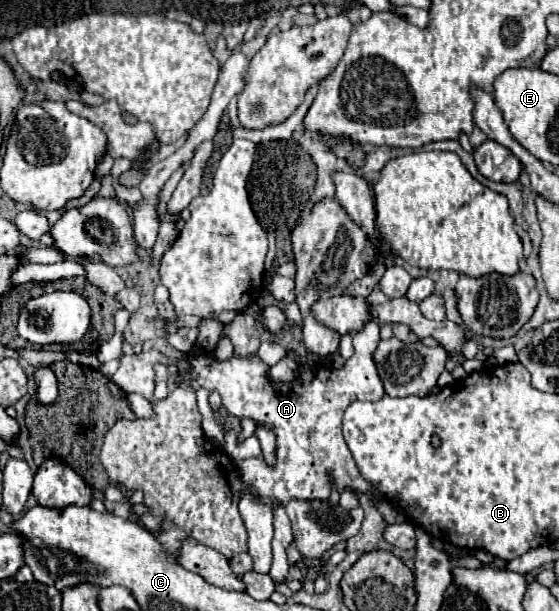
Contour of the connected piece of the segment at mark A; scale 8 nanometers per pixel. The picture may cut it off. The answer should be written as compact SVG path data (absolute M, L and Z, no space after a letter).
M370 320L366 328L354 338L354 356L346 360L342 368L322 366L314 370L312 380L302 382L298 376L290 382L280 382L270 376L270 366L264 364L256 354L244 358L234 354L228 360L216 360L212 352L202 352L198 356L182 356L174 360L164 352L150 348L138 354L124 354L120 358L120 368L112 376L126 394L140 394L153 401L156 388L154 364L174 364L178 368L178 384L190 386L194 390L206 388L216 390L222 396L224 408L238 420L254 420L256 424L272 430L276 434L276 464L268 466L264 458L246 458L234 462L238 476L248 490L242 492L238 510L246 524L250 544L248 552L254 556L254 570L268 572L272 564L272 512L274 504L286 506L290 500L328 500L332 492L332 482L336 482L338 492L350 488L354 494L370 496L374 486L360 474L354 458L342 438L342 414L354 400L380 400L386 392L376 370L374 350L378 348L380 334L378 324Z

